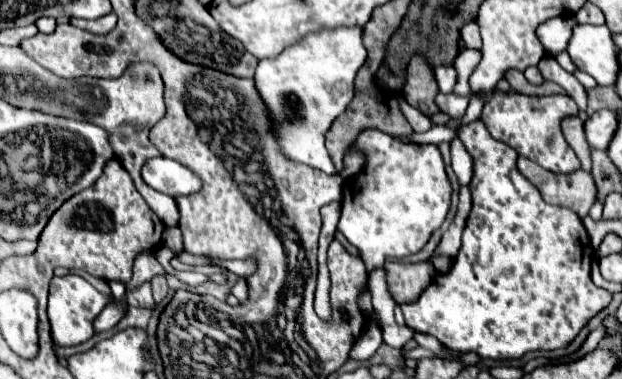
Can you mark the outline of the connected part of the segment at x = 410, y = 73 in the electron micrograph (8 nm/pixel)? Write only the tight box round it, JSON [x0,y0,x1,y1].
[403,56,439,116]

